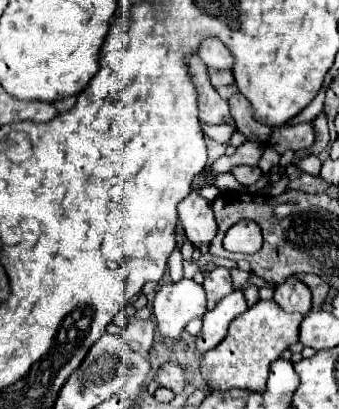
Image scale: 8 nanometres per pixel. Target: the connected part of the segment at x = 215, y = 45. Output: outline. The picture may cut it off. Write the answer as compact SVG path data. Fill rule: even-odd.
M205 38L199 44L197 54L211 68L231 68L233 66L233 56L219 38Z

